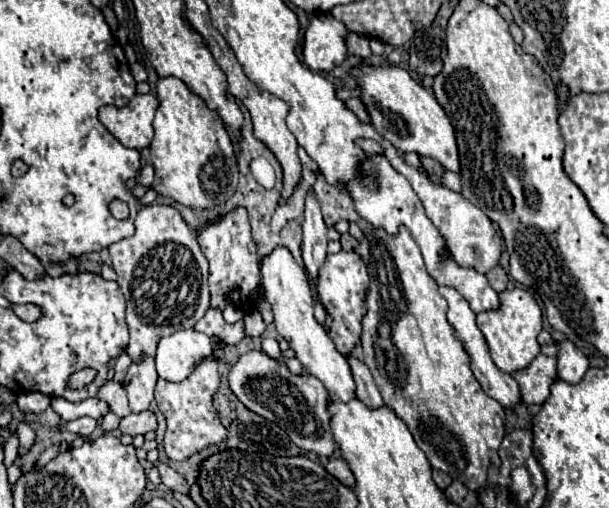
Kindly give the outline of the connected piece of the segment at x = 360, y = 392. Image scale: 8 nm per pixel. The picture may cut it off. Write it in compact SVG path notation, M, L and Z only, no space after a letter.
M349 357L351 369L353 369L353 377L357 383L357 397L369 407L369 409L381 409L383 407L383 399L379 395L379 389L371 377L371 371L367 369L365 363L361 363L359 359Z

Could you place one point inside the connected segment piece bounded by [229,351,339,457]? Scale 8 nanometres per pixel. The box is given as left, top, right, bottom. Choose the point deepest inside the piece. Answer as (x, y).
(299, 404)

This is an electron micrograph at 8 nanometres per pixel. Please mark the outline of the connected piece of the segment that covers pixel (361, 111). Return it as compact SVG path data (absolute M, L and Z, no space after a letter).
M355 97L355 99L347 99L347 107L349 107L349 109L351 109L363 123L369 123L369 121L371 121L369 111L367 111L365 103L363 103L359 97Z

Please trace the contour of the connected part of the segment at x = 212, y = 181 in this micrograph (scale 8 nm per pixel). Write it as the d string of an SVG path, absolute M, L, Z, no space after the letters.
M175 77L159 79L157 97L159 109L153 121L155 137L149 145L155 169L151 189L191 209L213 209L227 203L237 189L239 169L231 137L223 123L207 109L201 97L195 97L187 85Z

